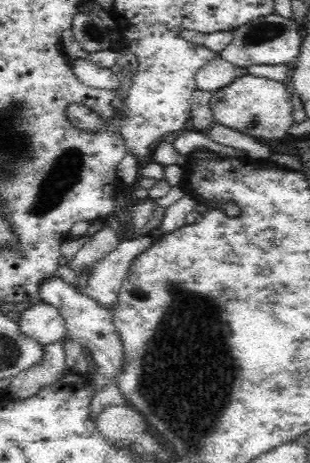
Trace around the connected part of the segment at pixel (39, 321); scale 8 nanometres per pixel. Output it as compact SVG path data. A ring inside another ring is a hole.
M35 298L31 306L19 312L17 323L21 332L37 341L41 346L60 341L68 334L62 314L57 308Z

